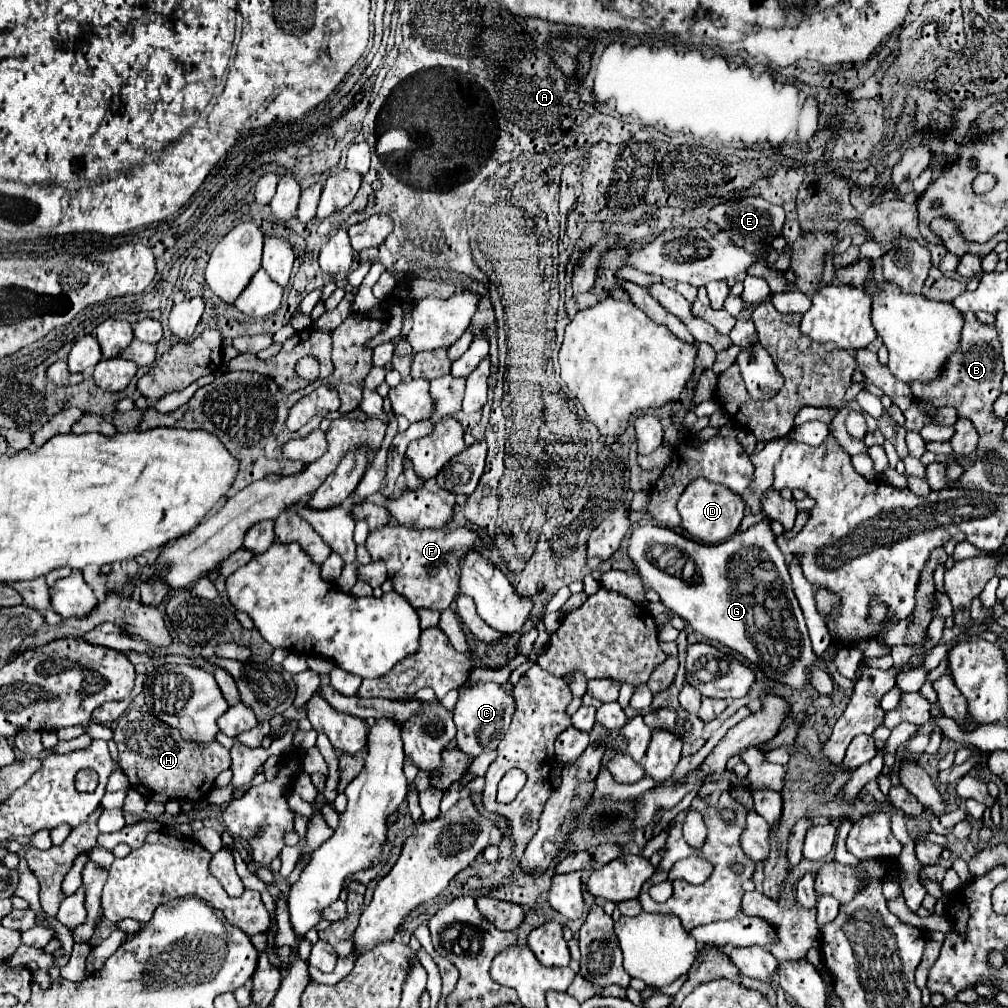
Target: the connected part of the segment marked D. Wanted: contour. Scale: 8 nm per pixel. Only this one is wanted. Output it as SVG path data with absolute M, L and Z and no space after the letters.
M696 479L680 495L678 511L682 517L682 527L688 531L690 537L702 543L720 543L730 539L736 533L744 517L744 501L740 495L726 489L724 485L710 483L706 479Z

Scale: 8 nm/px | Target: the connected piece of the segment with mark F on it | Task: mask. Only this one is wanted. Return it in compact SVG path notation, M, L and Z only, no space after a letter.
M386 523L374 531L370 531L368 539L366 539L366 549L372 557L372 561L386 561L388 567L388 579L394 583L394 591L400 593L402 597L406 597L410 601L410 605L418 607L428 607L434 611L442 611L448 609L454 601L454 597L458 595L458 575L460 575L460 559L464 557L464 553L468 553L474 547L484 547L482 539L478 537L478 533L470 531L470 529L456 529L456 531L444 531L444 529L410 529L404 525L392 525Z

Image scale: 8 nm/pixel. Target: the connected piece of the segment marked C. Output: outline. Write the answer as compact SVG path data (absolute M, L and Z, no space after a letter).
M478 681L474 685L464 683L458 691L460 691L460 697L454 707L454 723L458 727L458 735L456 735L458 749L472 757L480 755L482 751L496 749L502 735L506 733L506 729L512 721L514 709L516 709L512 691L506 691L506 689L502 689L502 685L490 683L490 681Z

